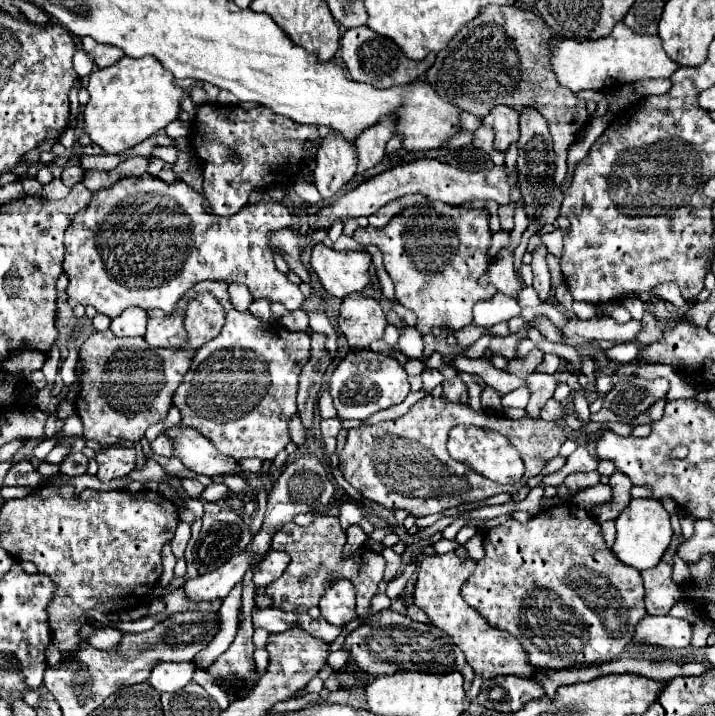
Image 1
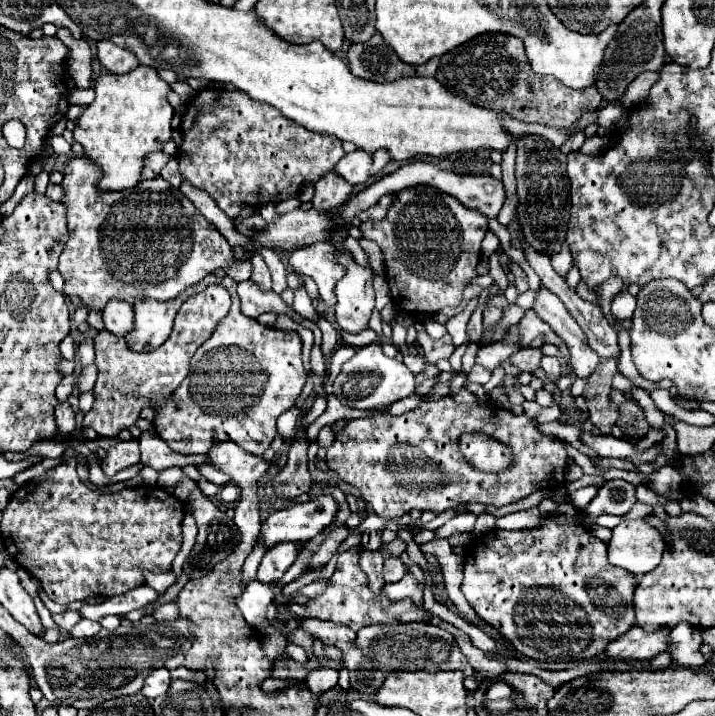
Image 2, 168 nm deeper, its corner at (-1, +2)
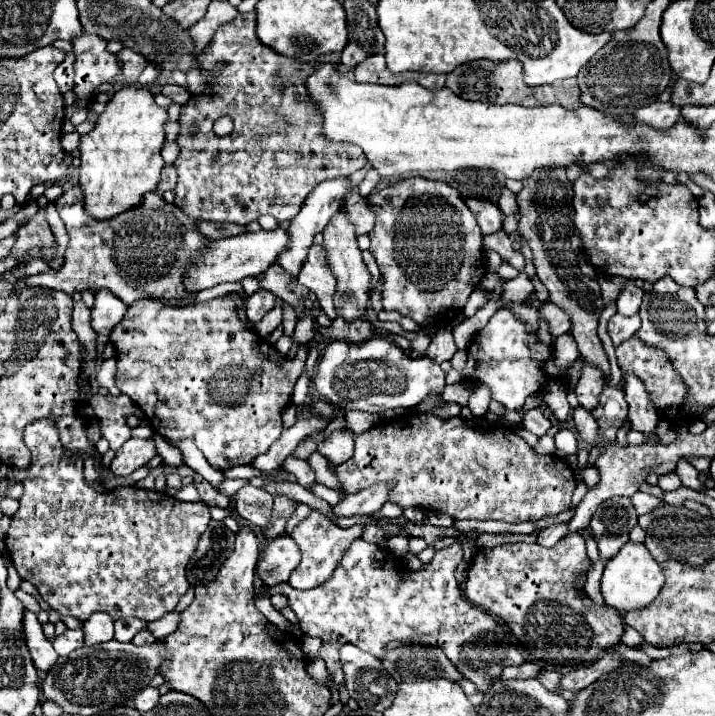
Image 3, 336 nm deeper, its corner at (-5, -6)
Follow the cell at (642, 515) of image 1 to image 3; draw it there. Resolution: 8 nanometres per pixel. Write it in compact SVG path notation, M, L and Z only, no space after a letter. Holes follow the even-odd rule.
M629 541L613 559L605 563L605 571L601 577L601 593L605 603L621 613L645 609L649 603L653 603L661 587L663 587L663 571L657 565L657 561L649 555L645 545L635 545Z

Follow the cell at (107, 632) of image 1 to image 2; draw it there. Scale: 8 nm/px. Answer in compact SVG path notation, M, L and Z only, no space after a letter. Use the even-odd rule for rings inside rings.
M81 619L73 629L71 629L71 637L81 637L81 639L89 639L93 637L97 631L101 631L101 625L97 621L89 621L89 619Z

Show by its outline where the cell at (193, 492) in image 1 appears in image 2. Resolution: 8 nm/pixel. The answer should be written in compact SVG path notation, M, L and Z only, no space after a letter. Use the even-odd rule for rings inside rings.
M175 467L175 469L165 469L159 473L159 479L157 479L157 485L163 485L163 487L175 487L181 479L185 477L183 469Z

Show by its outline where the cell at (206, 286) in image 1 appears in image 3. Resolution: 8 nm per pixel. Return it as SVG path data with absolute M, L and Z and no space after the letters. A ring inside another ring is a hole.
M217 297L217 299L211 299L211 301L205 301L205 303L197 303L197 305L189 305L189 307L181 307L181 309L175 309L175 307L169 307L161 301L151 301L151 299L141 299L141 301L135 301L133 305L129 305L123 321L119 321L115 327L113 327L113 333L111 333L111 343L117 351L117 373L115 373L115 385L121 389L121 393L129 395L139 407L141 411L145 413L147 421L151 423L153 431L163 435L167 441L171 443L177 443L181 439L195 439L197 447L203 451L207 463L217 469L217 471L225 471L225 469L231 469L231 467L237 467L237 465L251 465L255 461L255 457L263 455L269 451L269 447L277 441L277 437L281 435L283 431L283 425L281 425L281 413L283 409L289 405L291 401L291 395L293 395L293 387L295 387L295 381L299 379L299 375L303 373L303 367L305 367L305 359L307 359L307 353L303 347L297 349L297 357L295 359L287 359L283 355L279 355L279 351L267 343L263 337L259 337L257 333L249 331L243 321L239 319L239 313L235 309L235 299L231 297Z

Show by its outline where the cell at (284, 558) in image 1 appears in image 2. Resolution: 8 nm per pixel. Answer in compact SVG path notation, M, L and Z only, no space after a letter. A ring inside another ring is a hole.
M285 541L275 545L273 549L269 549L259 565L257 571L257 581L261 583L273 583L277 579L283 577L283 573L293 565L295 561L295 543Z

